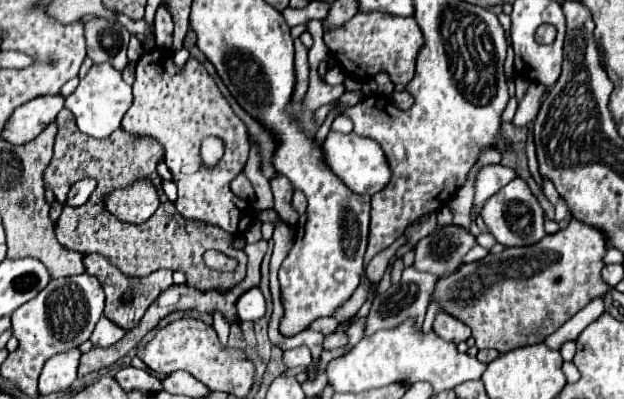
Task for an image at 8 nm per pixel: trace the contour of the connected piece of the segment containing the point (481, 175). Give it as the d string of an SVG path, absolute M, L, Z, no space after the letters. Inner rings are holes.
M484 165L476 173L476 183L474 183L474 207L476 211L482 209L482 203L490 197L490 193L496 193L502 189L506 183L510 183L516 177L516 171L504 165Z

